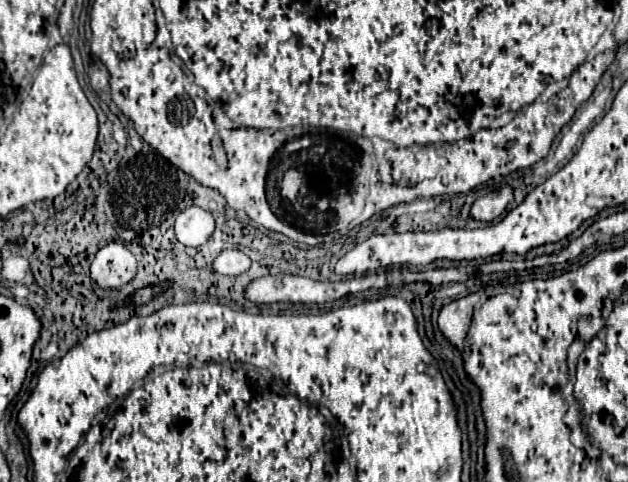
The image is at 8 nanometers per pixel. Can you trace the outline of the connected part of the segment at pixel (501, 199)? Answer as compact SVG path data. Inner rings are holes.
M501 187L485 197L479 197L471 207L471 215L477 221L493 221L507 209L511 201L513 201L513 187Z

